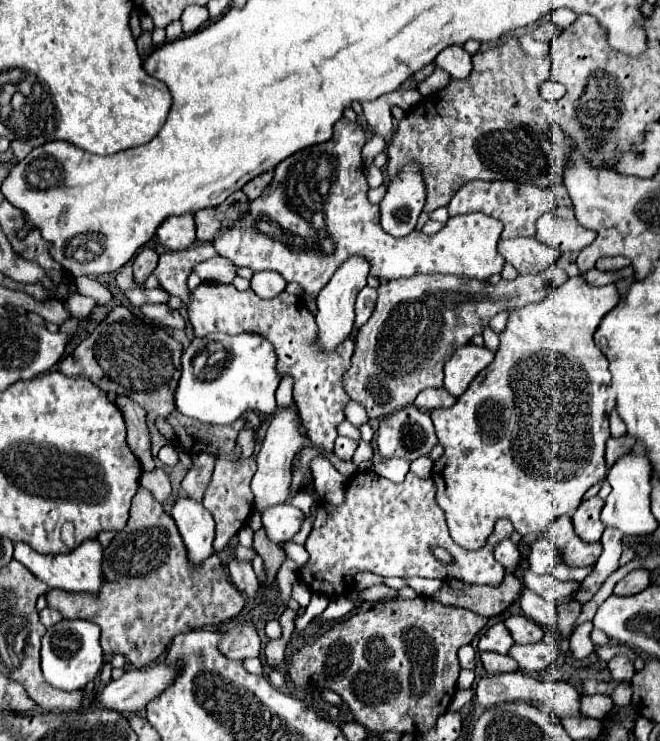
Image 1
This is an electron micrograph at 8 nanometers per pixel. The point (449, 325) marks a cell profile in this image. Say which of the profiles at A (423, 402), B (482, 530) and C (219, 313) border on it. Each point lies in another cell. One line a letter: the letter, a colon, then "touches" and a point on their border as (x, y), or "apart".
A: touches (424, 389)
B: touches (543, 298)
C: touches (347, 370)

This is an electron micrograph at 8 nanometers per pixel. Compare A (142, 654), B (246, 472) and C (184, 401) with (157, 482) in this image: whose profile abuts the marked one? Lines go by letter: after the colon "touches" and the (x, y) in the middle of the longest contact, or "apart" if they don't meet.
A: touches (152, 494)
B: apart
C: apart

